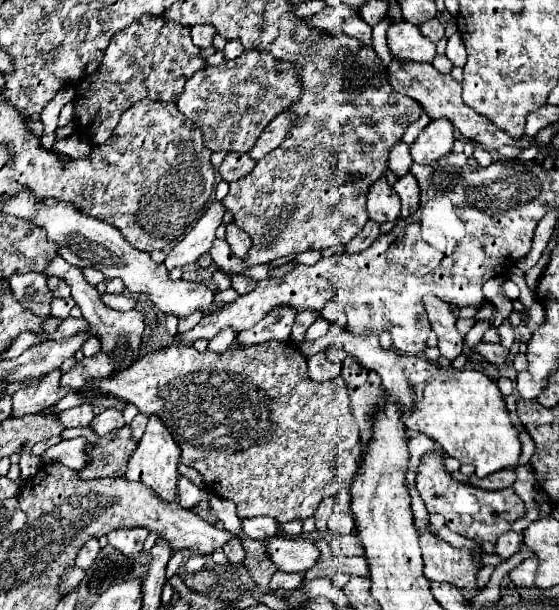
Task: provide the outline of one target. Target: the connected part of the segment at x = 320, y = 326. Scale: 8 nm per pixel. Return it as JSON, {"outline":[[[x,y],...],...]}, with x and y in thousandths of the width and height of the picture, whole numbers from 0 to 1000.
{"outline":[[[569,518],[569,521],[565,521],[565,528],[562,528],[562,531],[551,538],[551,544],[544,548],[544,561],[562,561],[562,557],[576,554],[587,541],[590,541],[590,528]]]}

